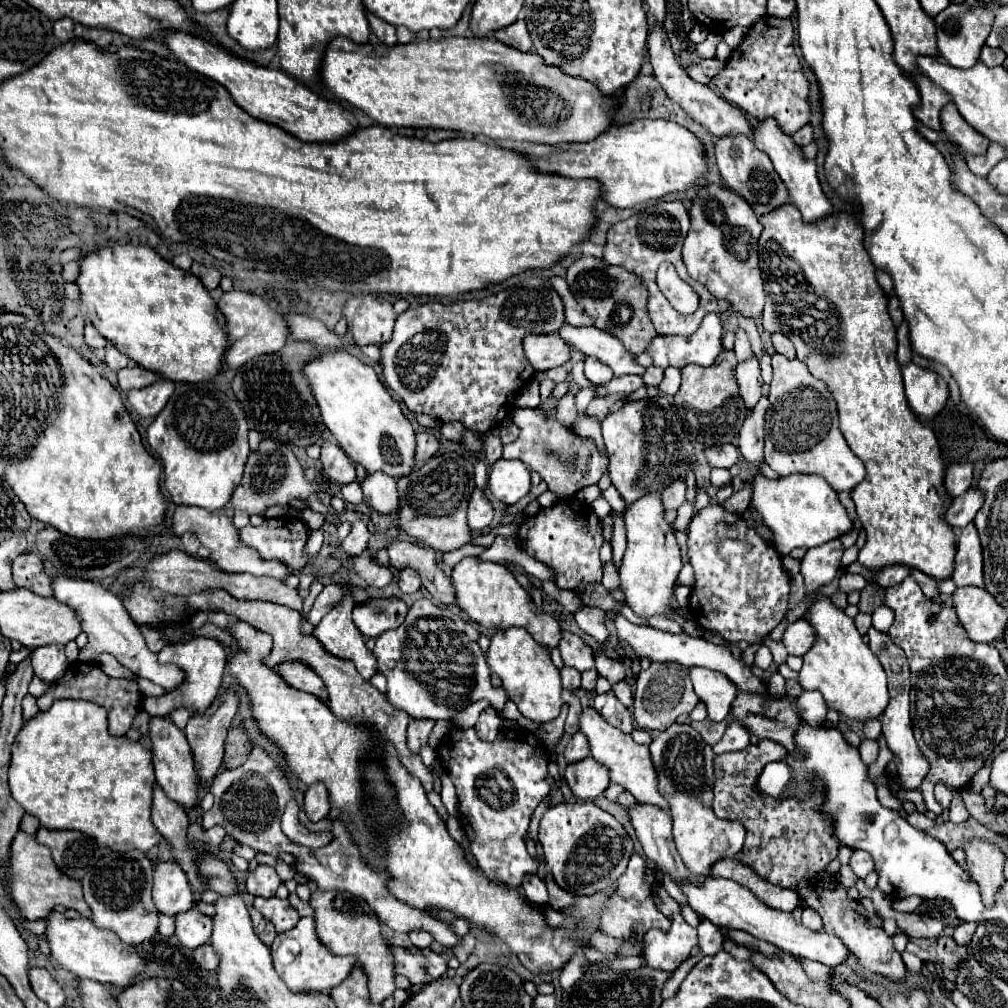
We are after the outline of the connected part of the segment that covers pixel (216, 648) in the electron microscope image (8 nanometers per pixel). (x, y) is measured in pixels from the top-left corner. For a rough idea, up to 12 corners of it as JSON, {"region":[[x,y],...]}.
{"region":[[208,637],[158,653],[186,673],[180,689],[144,699],[144,711],[204,711],[220,691],[226,649]]}

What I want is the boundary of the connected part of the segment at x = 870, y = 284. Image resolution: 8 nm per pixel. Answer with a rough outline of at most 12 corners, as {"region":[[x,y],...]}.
{"region":[[848,213],[760,217],[762,327],[866,465],[868,569],[954,573],[936,435]]}

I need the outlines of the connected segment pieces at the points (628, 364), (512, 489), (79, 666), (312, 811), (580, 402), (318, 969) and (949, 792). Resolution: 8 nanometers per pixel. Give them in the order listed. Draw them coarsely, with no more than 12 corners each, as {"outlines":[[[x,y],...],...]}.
{"outlines":[[[566,323],[560,337],[596,355],[616,377],[644,375],[636,355],[612,333]],[[498,459],[488,483],[498,501],[512,505],[530,491],[520,461]],[[72,663],[38,697],[84,699],[108,711],[112,735],[126,735],[142,695],[96,663]],[[324,783],[308,787],[304,811],[310,821],[328,815],[328,789]],[[582,389],[576,394],[577,417],[582,417],[588,403],[596,395],[594,389]],[[314,917],[272,943],[296,991],[330,991],[356,965],[318,939]],[[942,783],[936,785],[936,797],[944,809],[950,807],[950,799],[958,795],[956,789],[948,789]]]}

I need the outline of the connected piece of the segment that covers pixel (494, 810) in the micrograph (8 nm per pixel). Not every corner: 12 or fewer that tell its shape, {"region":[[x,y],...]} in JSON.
{"region":[[450,727],[436,747],[486,877],[538,873],[524,835],[550,793],[526,729],[494,743]]}

